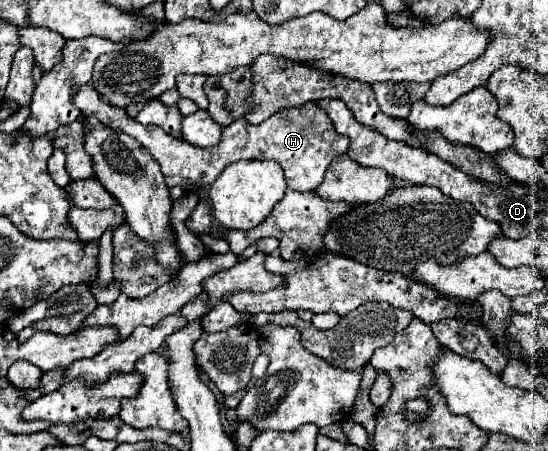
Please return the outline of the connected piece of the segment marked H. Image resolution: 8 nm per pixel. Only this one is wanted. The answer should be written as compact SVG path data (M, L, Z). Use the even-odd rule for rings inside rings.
M82 86L78 94L74 96L74 104L80 108L82 116L96 116L108 128L124 130L126 134L136 138L160 164L166 186L180 186L186 190L190 190L194 184L210 186L210 182L214 182L214 178L222 174L224 166L238 160L274 160L284 168L288 188L300 190L300 192L314 190L322 182L322 174L326 172L332 158L336 158L338 154L344 154L350 146L348 138L334 130L334 124L316 102L306 102L306 104L300 104L298 108L294 106L294 108L278 110L278 114L272 114L266 122L260 122L256 126L242 122L240 118L234 124L224 128L220 144L212 148L192 146L186 140L166 134L158 126L150 126L148 130L148 126L128 118L124 108L110 106L108 102L104 102L92 86Z

